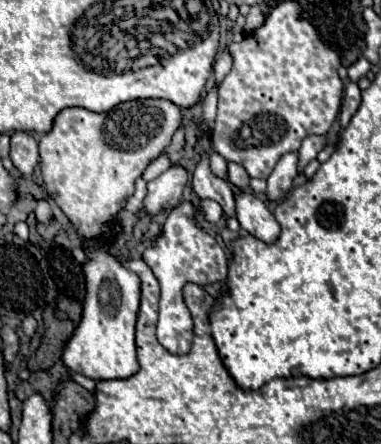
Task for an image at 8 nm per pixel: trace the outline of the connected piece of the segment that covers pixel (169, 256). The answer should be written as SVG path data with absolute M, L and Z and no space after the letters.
M182 201L178 207L174 207L162 225L162 237L158 237L154 245L142 253L144 263L152 269L152 273L160 283L160 319L158 319L156 337L160 345L172 355L186 355L194 339L192 317L182 299L184 285L186 283L214 285L224 281L228 275L228 261L224 249L216 243L214 237L210 237L206 231L202 231L196 225L194 213L196 213L196 205L192 201Z

